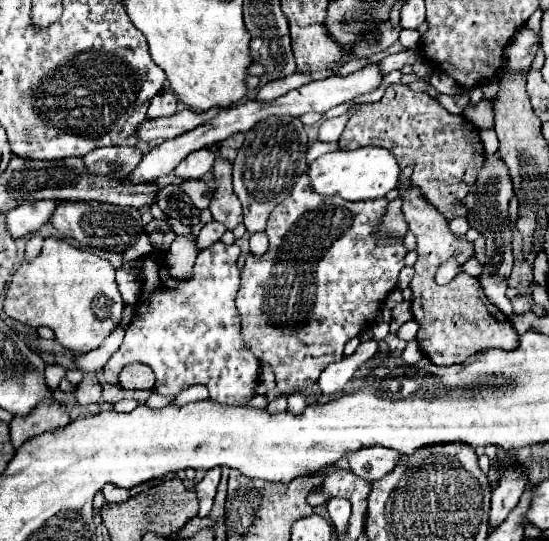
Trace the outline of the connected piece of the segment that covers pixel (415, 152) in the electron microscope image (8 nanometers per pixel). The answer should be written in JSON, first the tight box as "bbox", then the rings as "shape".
{"bbox":[339,83,485,221],"shape":[[[395,83],[387,87],[381,101],[357,107],[339,139],[341,149],[367,145],[389,149],[399,165],[413,165],[413,183],[447,221],[453,217],[465,217],[467,209],[461,201],[471,191],[485,161],[479,131],[465,117],[451,115],[427,93],[415,93],[407,85]]]}

